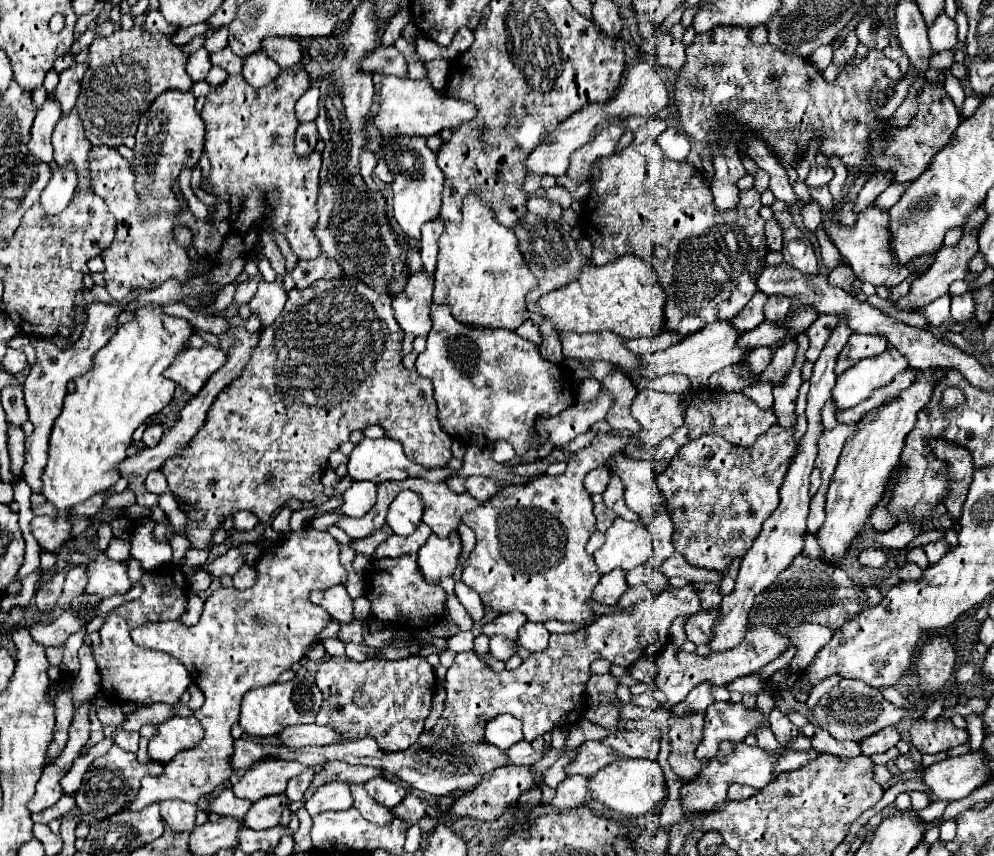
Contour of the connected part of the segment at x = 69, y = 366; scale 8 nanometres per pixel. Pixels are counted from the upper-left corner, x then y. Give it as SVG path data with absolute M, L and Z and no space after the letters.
M103 302L91 304L87 310L87 326L83 328L81 338L75 342L71 350L61 350L55 344L51 344L47 338L31 338L31 346L37 350L37 362L31 366L31 372L27 376L27 384L23 386L25 392L25 404L29 408L29 420L33 422L35 430L31 436L27 436L25 442L25 466L23 474L27 484L33 492L41 492L41 472L47 464L47 440L53 428L55 418L59 416L59 408L63 404L63 398L67 394L67 382L83 376L93 366L93 356L113 338L117 332L117 316L123 312L123 306L107 306Z

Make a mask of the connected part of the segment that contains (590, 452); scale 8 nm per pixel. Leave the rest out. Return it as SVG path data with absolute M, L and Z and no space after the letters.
M611 432L599 434L597 440L579 450L571 460L569 468L561 476L537 476L523 486L505 486L491 500L477 506L475 510L463 514L463 522L477 534L477 544L469 554L467 566L463 570L463 582L473 588L485 606L503 614L511 610L523 612L533 622L561 620L561 622L577 622L581 626L595 622L595 612L591 608L593 590L599 582L599 572L593 562L593 556L585 552L585 544L595 530L595 514L589 492L583 486L583 478L589 470L605 466L613 452L623 450L625 438L613 436Z

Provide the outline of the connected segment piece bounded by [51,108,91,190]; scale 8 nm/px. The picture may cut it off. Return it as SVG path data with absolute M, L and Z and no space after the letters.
M75 108L69 116L61 118L53 130L53 148L55 162L59 166L75 166L77 172L77 190L91 190L91 172L89 172L89 150L91 142L83 134L79 116Z

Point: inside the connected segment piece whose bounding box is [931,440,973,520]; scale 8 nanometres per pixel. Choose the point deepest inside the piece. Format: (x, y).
(958, 459)

